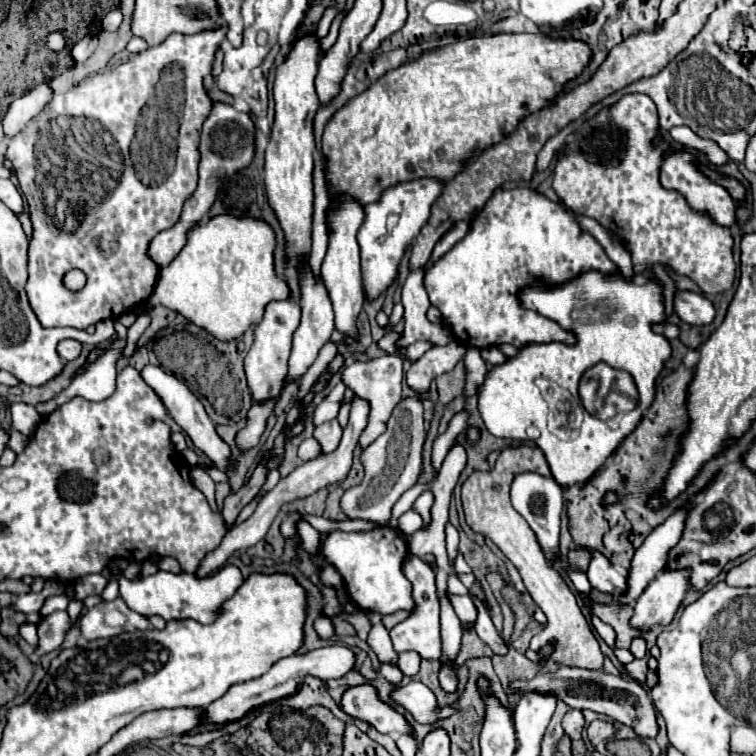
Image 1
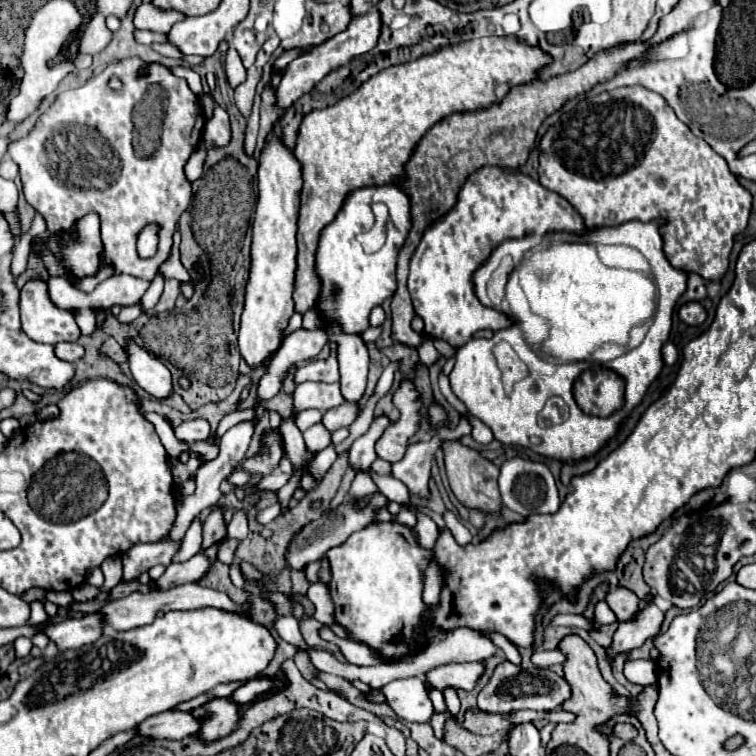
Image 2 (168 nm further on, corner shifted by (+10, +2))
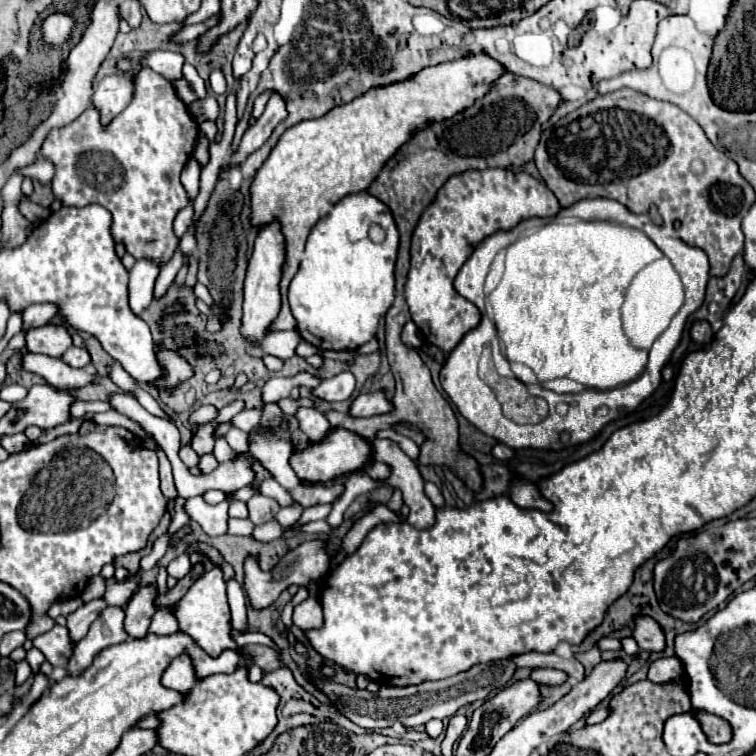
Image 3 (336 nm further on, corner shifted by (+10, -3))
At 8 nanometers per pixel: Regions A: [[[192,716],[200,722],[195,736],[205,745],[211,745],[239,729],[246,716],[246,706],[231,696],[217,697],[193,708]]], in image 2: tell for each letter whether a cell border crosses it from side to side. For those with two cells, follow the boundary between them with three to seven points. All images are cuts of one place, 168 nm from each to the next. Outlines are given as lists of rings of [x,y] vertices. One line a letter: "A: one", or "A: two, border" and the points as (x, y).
A: one

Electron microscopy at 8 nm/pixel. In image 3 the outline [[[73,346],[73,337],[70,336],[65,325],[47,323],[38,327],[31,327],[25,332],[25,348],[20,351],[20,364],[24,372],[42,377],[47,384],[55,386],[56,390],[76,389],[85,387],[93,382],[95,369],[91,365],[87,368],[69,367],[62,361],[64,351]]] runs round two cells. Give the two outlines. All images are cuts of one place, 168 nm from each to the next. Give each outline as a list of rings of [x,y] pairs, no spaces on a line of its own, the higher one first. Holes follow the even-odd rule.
[[[47,323],[38,327],[31,327],[25,332],[25,350],[32,353],[50,355],[52,358],[62,358],[64,351],[73,346],[65,325]]]
[[[25,349],[20,351],[20,356],[21,369],[24,372],[42,377],[47,384],[55,386],[56,390],[85,387],[95,379],[95,369],[91,365],[87,368],[69,367],[61,358],[52,358],[50,355],[32,353]]]

